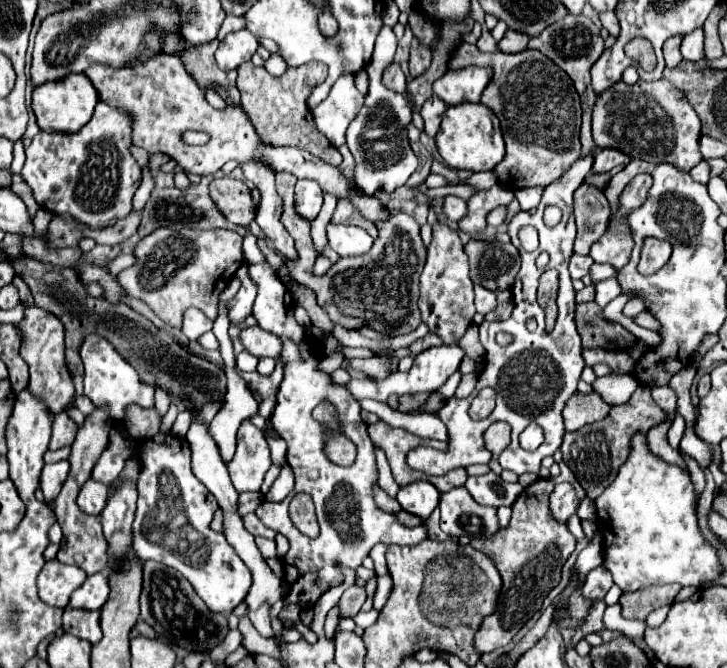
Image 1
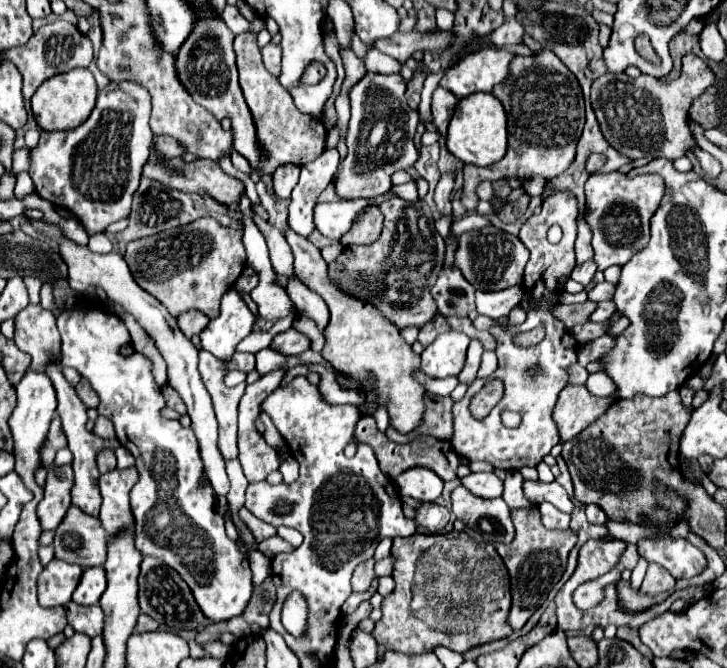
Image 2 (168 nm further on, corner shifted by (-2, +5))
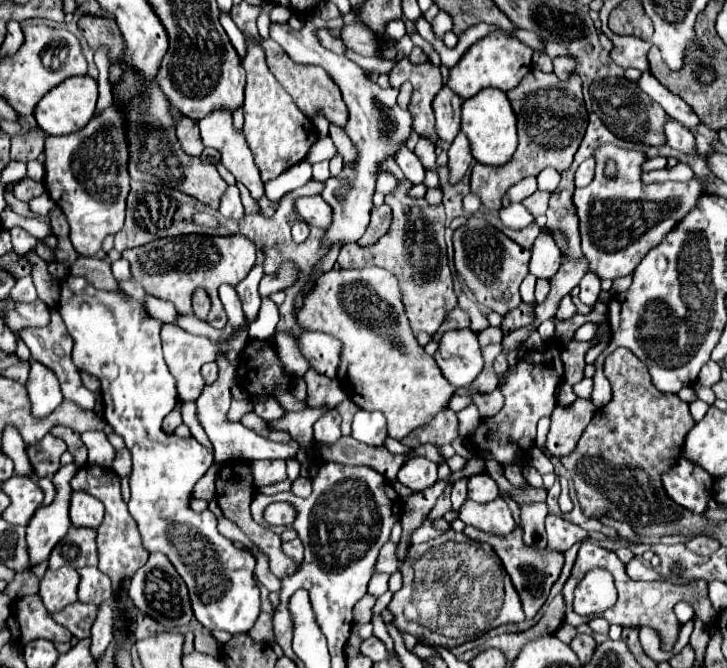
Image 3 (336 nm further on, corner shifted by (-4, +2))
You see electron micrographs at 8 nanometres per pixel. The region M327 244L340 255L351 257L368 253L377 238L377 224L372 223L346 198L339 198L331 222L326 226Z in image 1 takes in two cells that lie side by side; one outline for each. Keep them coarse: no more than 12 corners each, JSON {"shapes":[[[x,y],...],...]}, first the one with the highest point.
{"shapes":[[[339,198],[331,222],[355,225],[374,239],[377,224],[357,207]],[[328,222],[327,244],[340,255],[368,253],[374,238],[355,225]]]}

